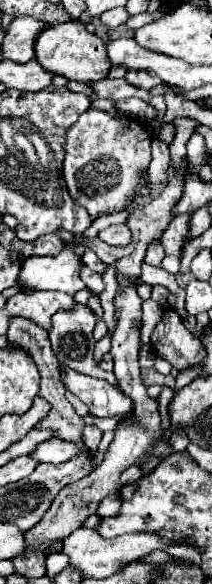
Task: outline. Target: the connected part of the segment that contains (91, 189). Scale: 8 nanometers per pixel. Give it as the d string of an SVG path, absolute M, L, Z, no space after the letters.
M88 109L66 133L64 181L70 197L88 211L92 219L114 215L132 203L140 179L146 173L152 135L148 127L130 117L114 117L112 113Z

